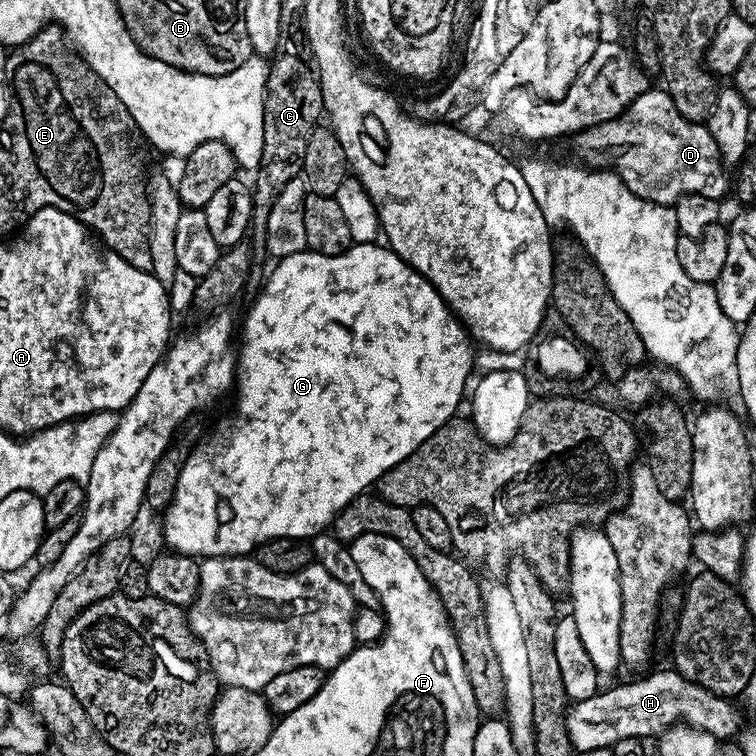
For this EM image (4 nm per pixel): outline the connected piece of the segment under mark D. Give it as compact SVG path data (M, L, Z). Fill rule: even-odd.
M649 90L643 92L641 96L634 101L615 120L607 120L598 126L590 126L585 132L579 133L575 137L576 152L585 165L591 166L597 170L607 166L615 171L617 176L622 178L622 182L634 194L638 194L643 200L649 200L655 204L675 205L679 193L685 196L691 192L702 194L706 198L714 198L718 201L725 199L724 195L730 192L730 176L726 171L726 165L720 158L720 151L710 134L707 123L693 122L682 118L666 90Z

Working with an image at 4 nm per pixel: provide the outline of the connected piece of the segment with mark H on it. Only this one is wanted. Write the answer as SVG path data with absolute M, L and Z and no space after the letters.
M674 668L642 677L637 677L638 680L634 682L618 684L606 692L597 692L588 699L573 701L569 705L565 711L565 724L572 747L577 753L609 748L622 738L646 740L648 736L658 736L673 724L688 719L688 712L692 712L688 704L692 704L692 688L696 687L696 683L690 682Z

